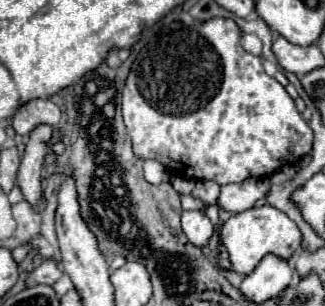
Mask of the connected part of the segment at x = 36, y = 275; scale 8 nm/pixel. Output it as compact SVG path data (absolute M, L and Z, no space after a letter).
M45 261L41 263L29 277L27 277L27 287L33 285L53 285L55 281L59 281L63 277L63 269L59 267L59 261Z

